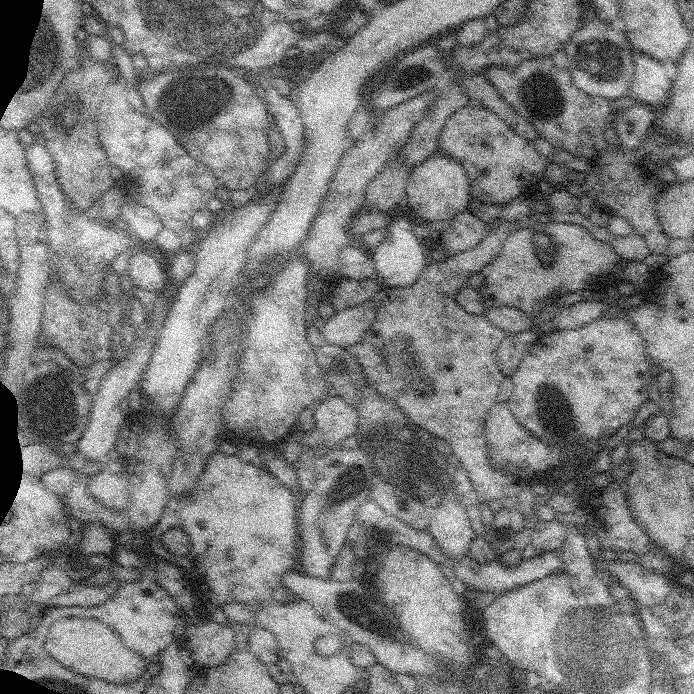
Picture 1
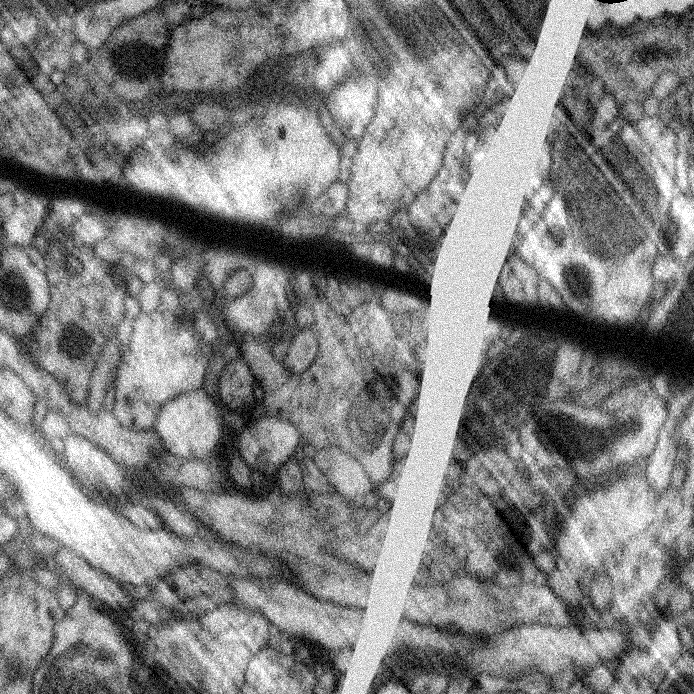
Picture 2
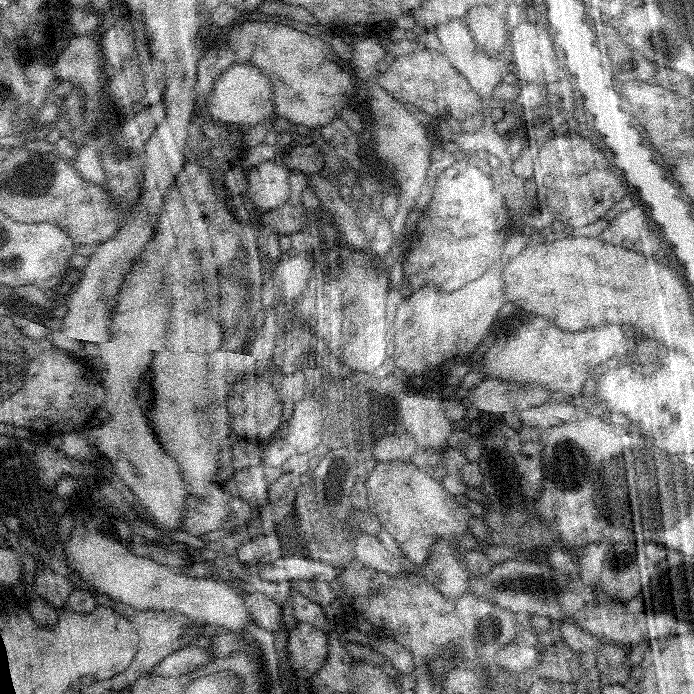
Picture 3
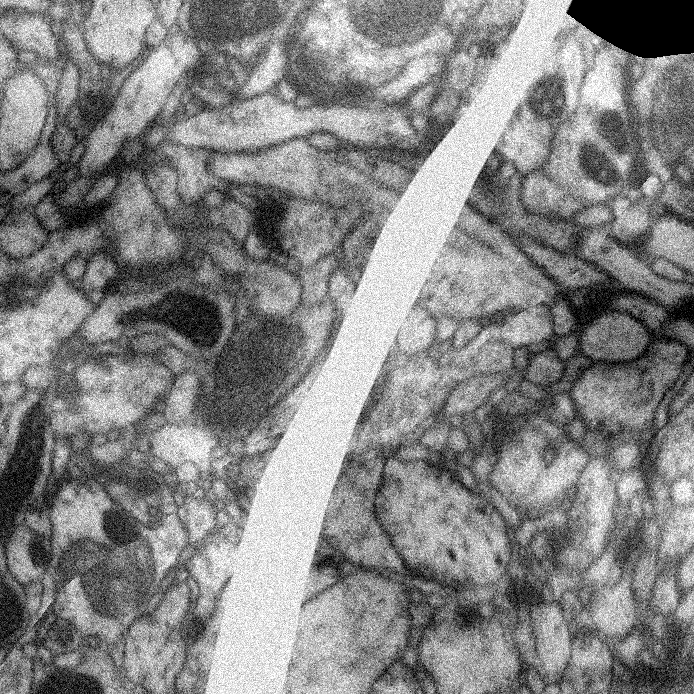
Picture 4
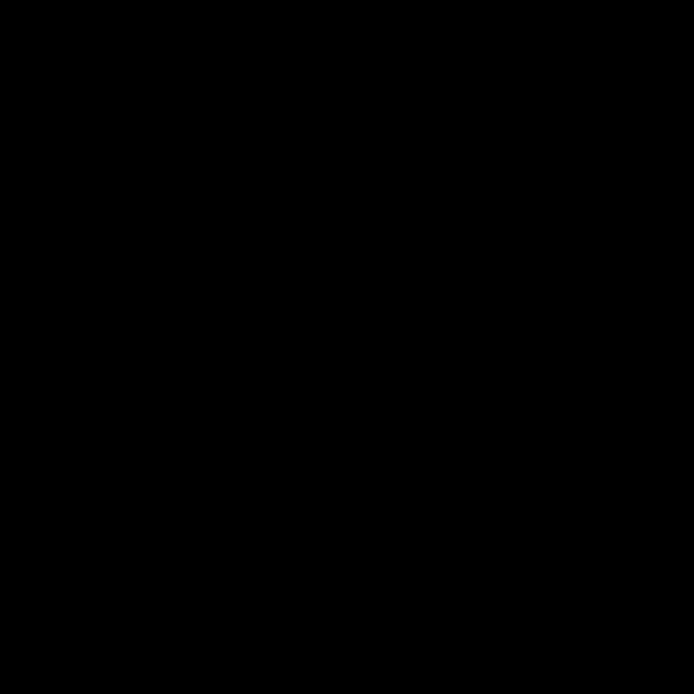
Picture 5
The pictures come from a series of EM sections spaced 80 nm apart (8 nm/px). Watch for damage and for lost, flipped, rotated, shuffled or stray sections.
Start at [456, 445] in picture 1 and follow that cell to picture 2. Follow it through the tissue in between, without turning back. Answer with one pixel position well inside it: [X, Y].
[349, 354]

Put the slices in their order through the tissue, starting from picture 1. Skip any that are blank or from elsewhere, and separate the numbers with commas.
1, 2, 4, 3

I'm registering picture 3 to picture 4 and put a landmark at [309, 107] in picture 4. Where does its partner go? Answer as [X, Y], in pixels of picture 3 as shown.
[104, 408]

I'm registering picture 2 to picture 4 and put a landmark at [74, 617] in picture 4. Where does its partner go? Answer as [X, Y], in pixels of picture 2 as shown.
[663, 135]

